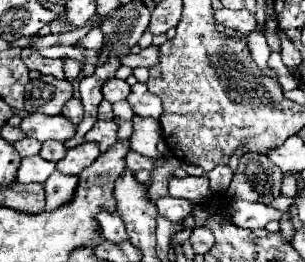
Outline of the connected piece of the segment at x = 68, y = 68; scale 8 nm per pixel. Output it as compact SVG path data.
M66 58L64 62L66 62L66 64L64 64L66 80L76 80L76 78L78 78L78 74L80 74L80 70L82 70L82 64L80 64L80 62L76 62L76 60L70 60L70 58Z

